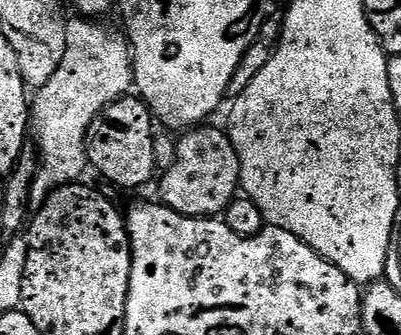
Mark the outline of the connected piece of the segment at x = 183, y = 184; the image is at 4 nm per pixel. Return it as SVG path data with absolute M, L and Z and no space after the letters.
M196 125L184 130L179 139L179 144L175 147L175 160L167 167L167 172L163 175L163 184L159 191L162 202L168 207L172 207L177 213L182 215L194 215L196 217L219 217L226 211L228 205L240 194L241 184L239 182L239 158L237 149L233 149L231 136L227 134L222 126L207 127L211 125Z

